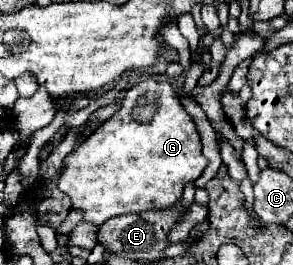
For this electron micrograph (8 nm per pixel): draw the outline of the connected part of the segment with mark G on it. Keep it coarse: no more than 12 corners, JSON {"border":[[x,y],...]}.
{"border":[[147,79],[71,155],[85,221],[171,209],[209,161]]}

